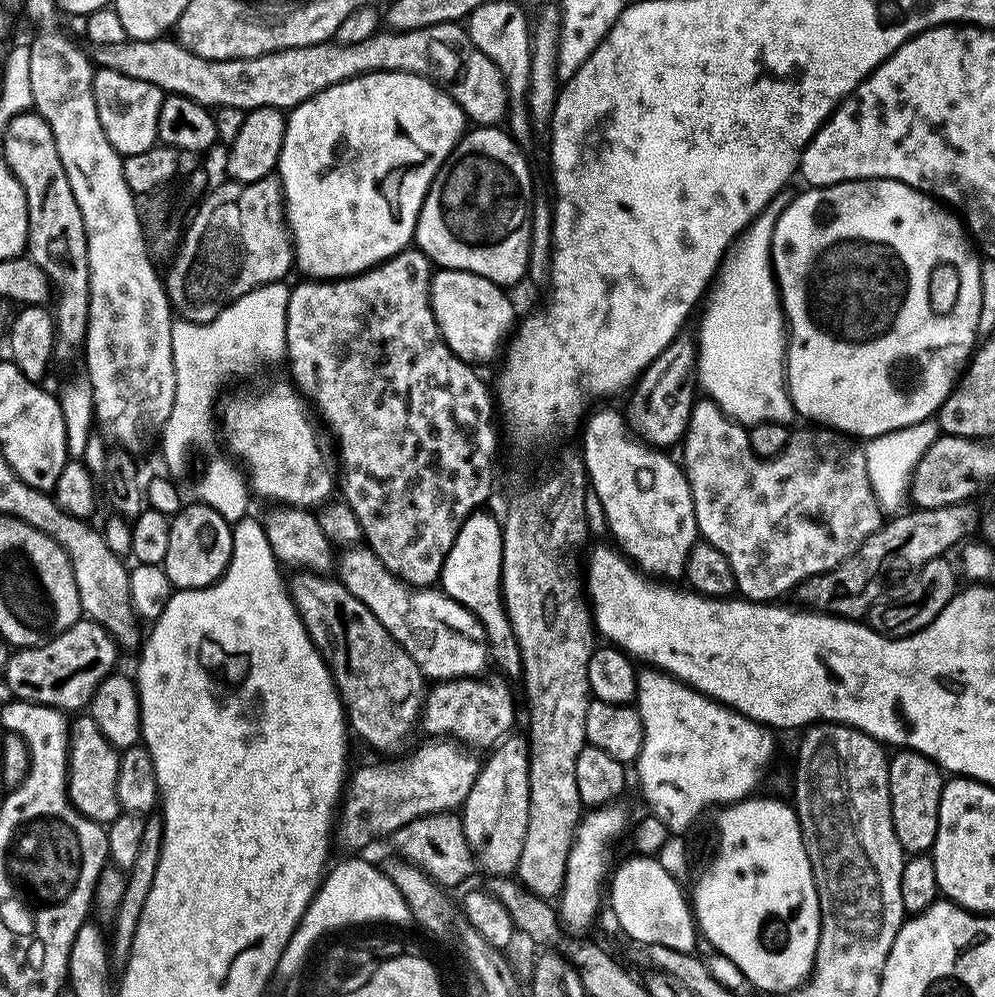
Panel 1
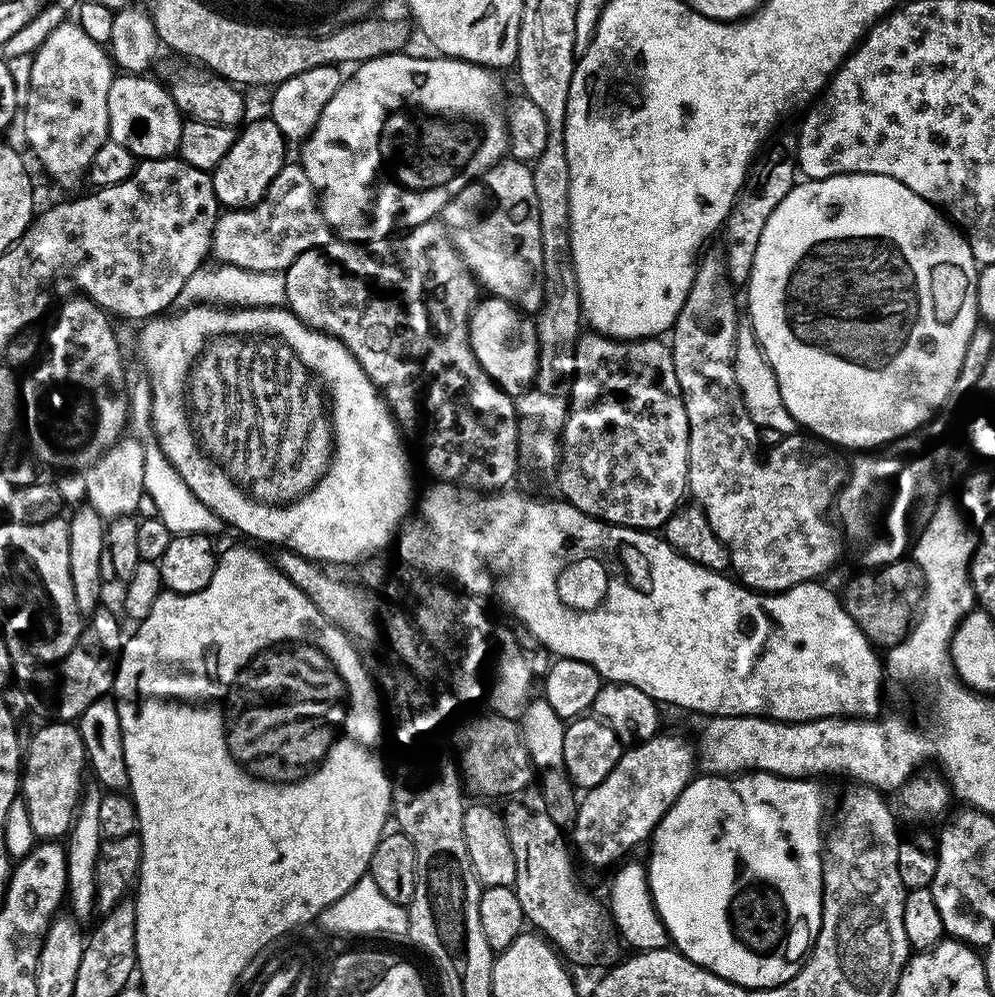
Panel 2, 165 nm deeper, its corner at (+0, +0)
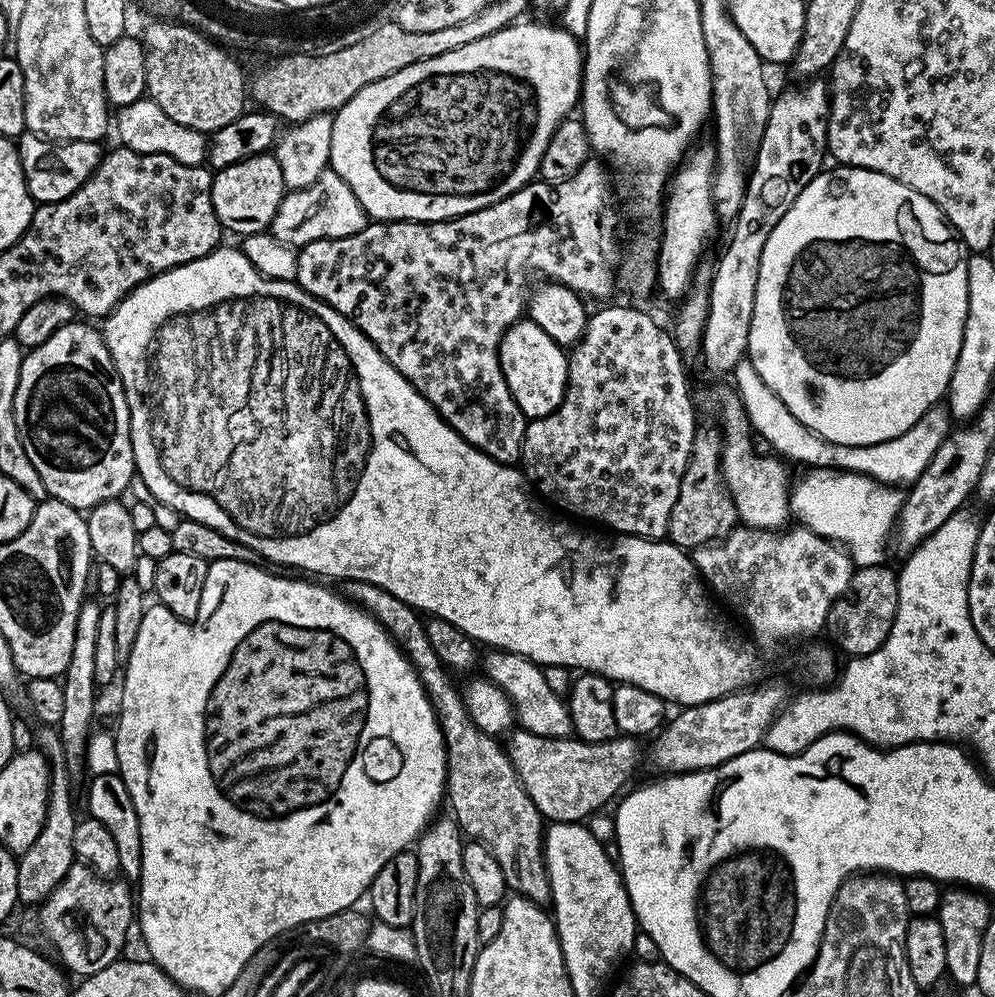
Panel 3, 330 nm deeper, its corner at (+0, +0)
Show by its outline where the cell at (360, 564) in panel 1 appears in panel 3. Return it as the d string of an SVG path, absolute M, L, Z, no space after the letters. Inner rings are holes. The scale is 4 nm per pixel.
M492 650L483 657L482 672L508 695L515 719L523 731L530 734L542 734L542 738L555 740L562 740L573 735L572 716L568 713L568 705L561 696L550 690L549 683L543 677L544 669L541 665L513 652Z

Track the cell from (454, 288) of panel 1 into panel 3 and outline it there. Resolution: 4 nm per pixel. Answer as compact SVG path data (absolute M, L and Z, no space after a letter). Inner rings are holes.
M521 318L506 330L500 343L500 365L514 402L518 402L522 414L528 420L537 420L558 410L558 406L564 401L564 391L568 385L568 356L565 349L556 344L554 338L550 338L550 334L546 334L546 330L542 330L542 326L538 326L530 318Z

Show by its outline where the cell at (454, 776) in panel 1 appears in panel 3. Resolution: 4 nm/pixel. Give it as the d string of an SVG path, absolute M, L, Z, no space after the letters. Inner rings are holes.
M516 730L507 737L506 751L526 794L530 794L545 821L574 824L587 821L591 812L598 811L603 804L611 805L621 795L620 787L635 774L640 764L640 744L639 739L626 735L587 744L579 738L555 740Z

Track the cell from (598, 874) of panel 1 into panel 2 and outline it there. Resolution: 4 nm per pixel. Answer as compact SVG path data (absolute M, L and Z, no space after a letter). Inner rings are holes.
M657 734L646 742L625 747L623 754L618 758L618 766L614 766L614 770L610 770L610 774L606 774L606 778L602 778L598 786L587 789L579 797L576 821L570 826L570 840L578 856L580 851L580 856L586 863L593 864L596 868L604 868L615 860L623 861L631 848L638 847L643 840L645 843L651 837L660 825L662 817L670 810L670 806L674 806L684 787L694 778L692 764L694 768L698 756L693 745L691 748L680 736L664 735Z

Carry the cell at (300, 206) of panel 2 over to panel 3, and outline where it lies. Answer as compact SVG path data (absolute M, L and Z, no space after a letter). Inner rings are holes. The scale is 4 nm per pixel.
M325 170L318 175L312 185L305 188L285 191L282 202L272 219L270 235L283 244L297 250L305 248L310 242L346 238L350 234L358 234L369 223L370 217L354 198L354 190L346 186L346 182L338 173Z

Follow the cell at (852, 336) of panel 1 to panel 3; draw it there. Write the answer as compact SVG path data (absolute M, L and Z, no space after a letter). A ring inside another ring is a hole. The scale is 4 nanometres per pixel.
M847 166L830 168L822 170L807 184L802 194L794 198L794 206L786 210L782 222L778 222L770 238L766 238L766 250L762 250L758 270L758 290L754 298L754 318L746 356L752 361L754 370L758 370L762 382L766 382L766 386L770 386L770 390L786 402L790 414L794 414L794 418L798 418L798 422L806 425L811 432L831 444L870 446L898 438L898 434L910 430L910 426L914 426L926 410L937 407L945 399L958 354L962 350L962 330L966 326L968 256L959 235L944 219L940 207L930 202L930 198L918 194L918 190L874 170Z

